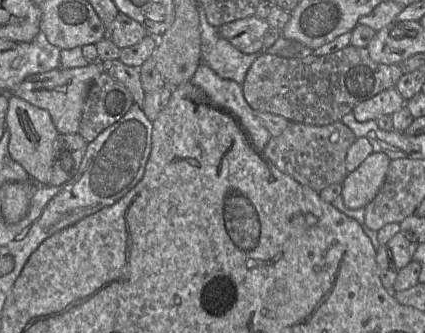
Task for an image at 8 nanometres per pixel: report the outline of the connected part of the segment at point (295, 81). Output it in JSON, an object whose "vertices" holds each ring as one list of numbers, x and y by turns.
{"vertices":[[350,44,337,52,322,56,284,58,261,54,248,69,242,91,244,98,255,111,280,115,290,122,324,126,340,121,346,114,352,112,358,103,374,97,383,90,395,88,402,75,399,65,376,63,370,58,366,47,354,47]]}

